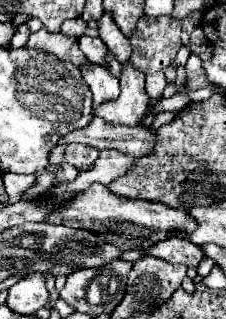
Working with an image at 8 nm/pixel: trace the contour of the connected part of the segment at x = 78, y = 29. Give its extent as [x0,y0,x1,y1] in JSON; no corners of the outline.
[60,17,87,38]

